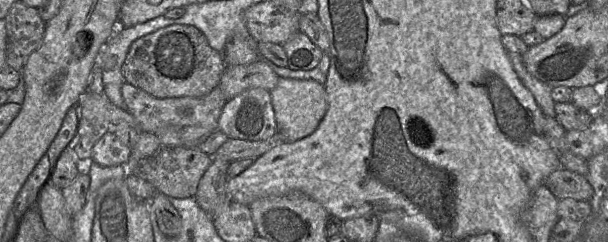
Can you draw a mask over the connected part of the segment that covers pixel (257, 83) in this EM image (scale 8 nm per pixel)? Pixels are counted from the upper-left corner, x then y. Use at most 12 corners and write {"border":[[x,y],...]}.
{"border":[[260,58],[227,66],[227,101],[252,88],[274,89],[279,76]]}

